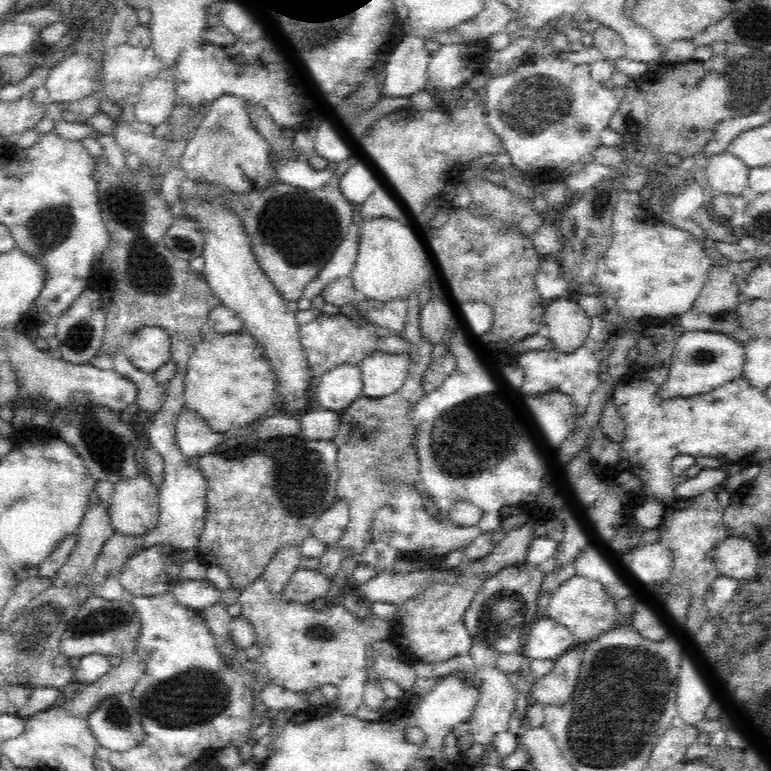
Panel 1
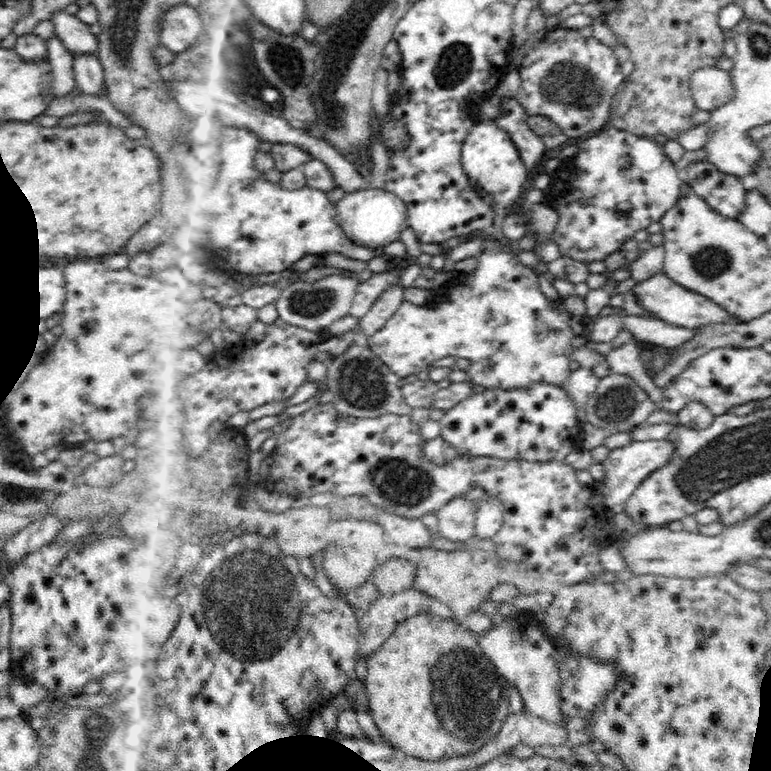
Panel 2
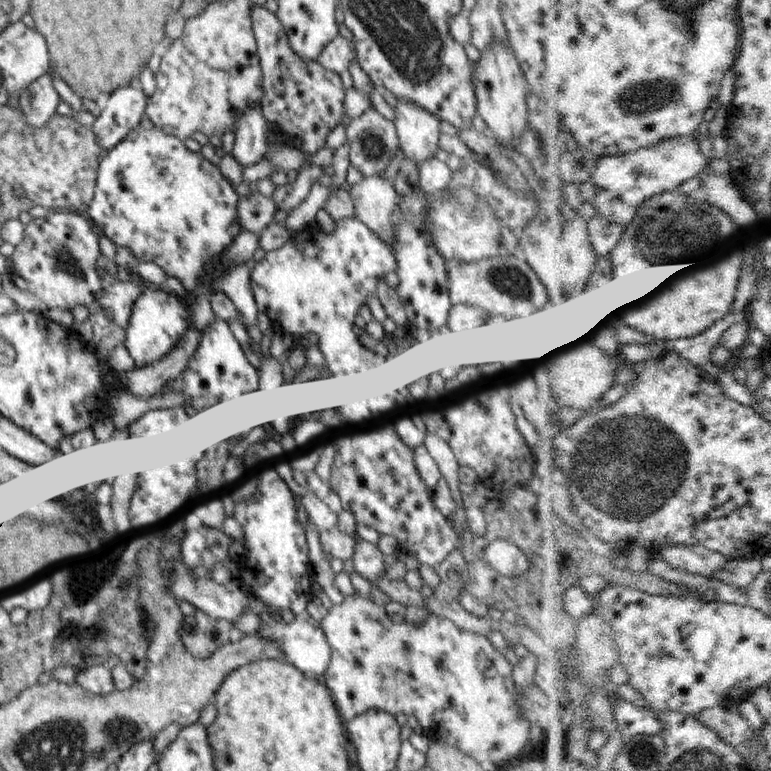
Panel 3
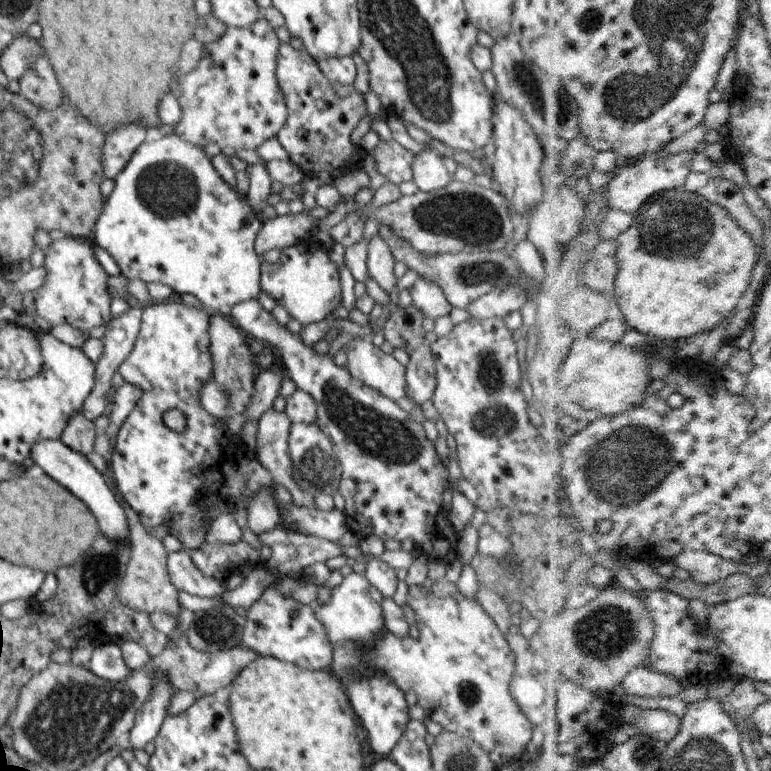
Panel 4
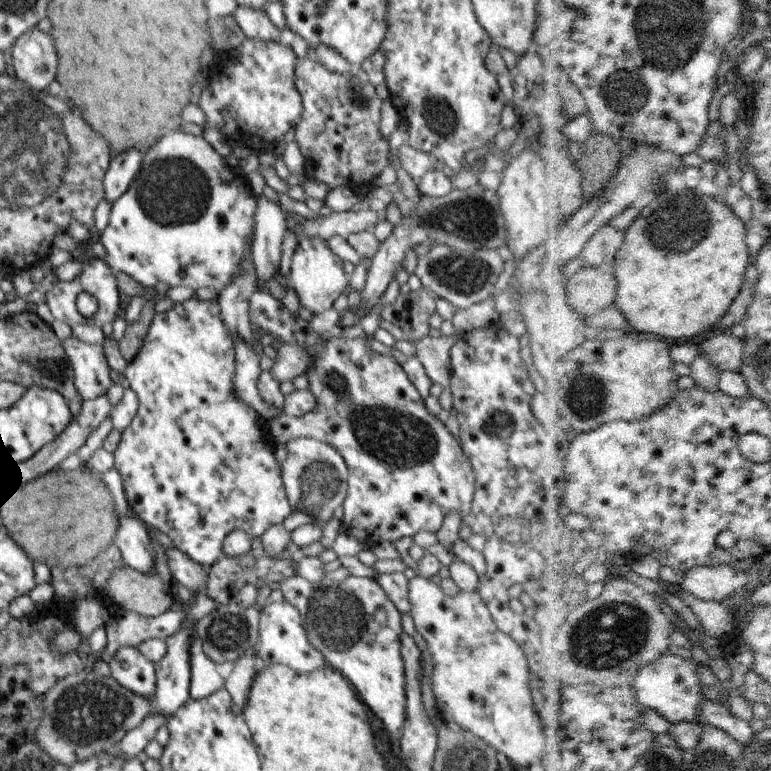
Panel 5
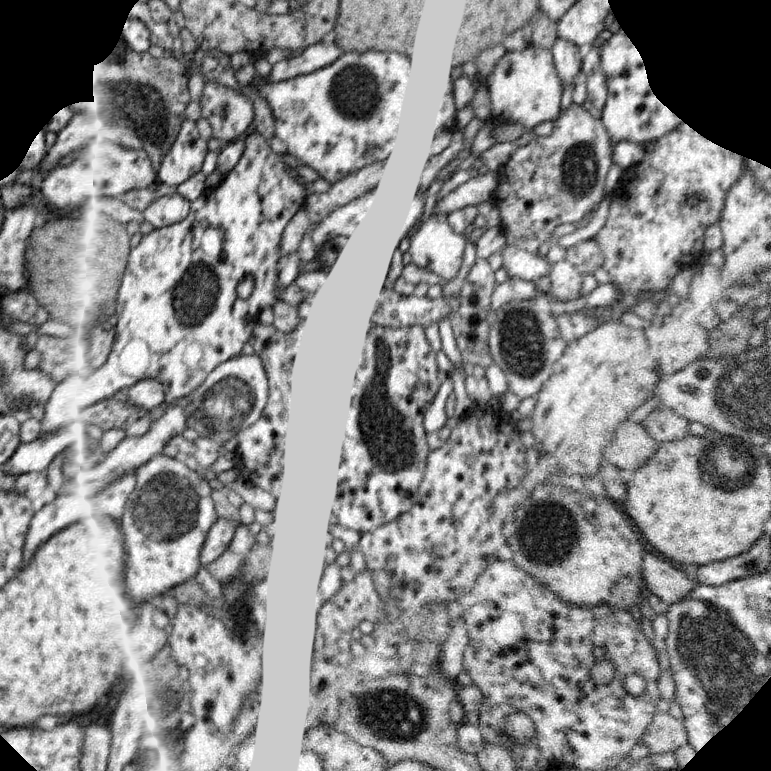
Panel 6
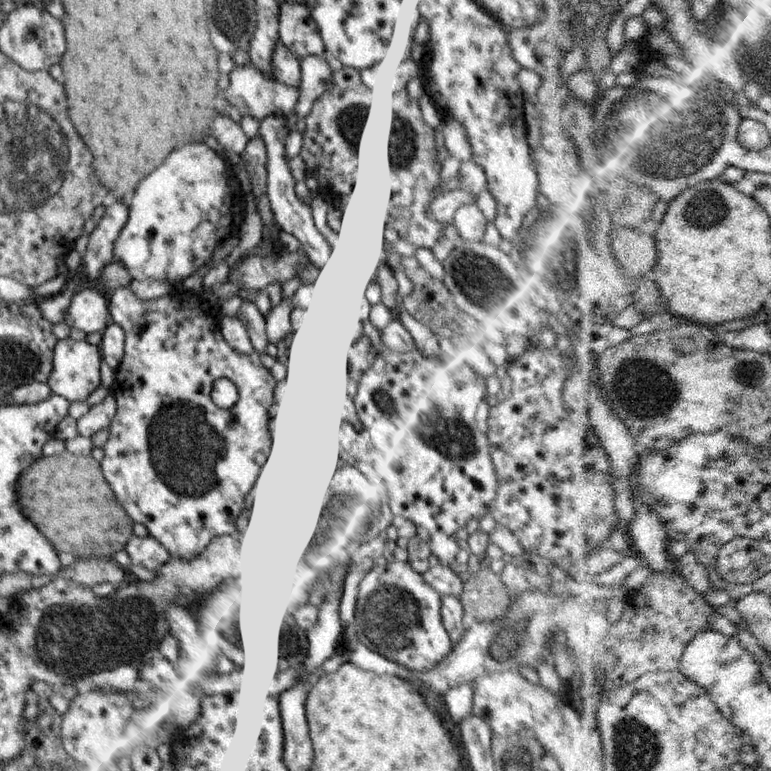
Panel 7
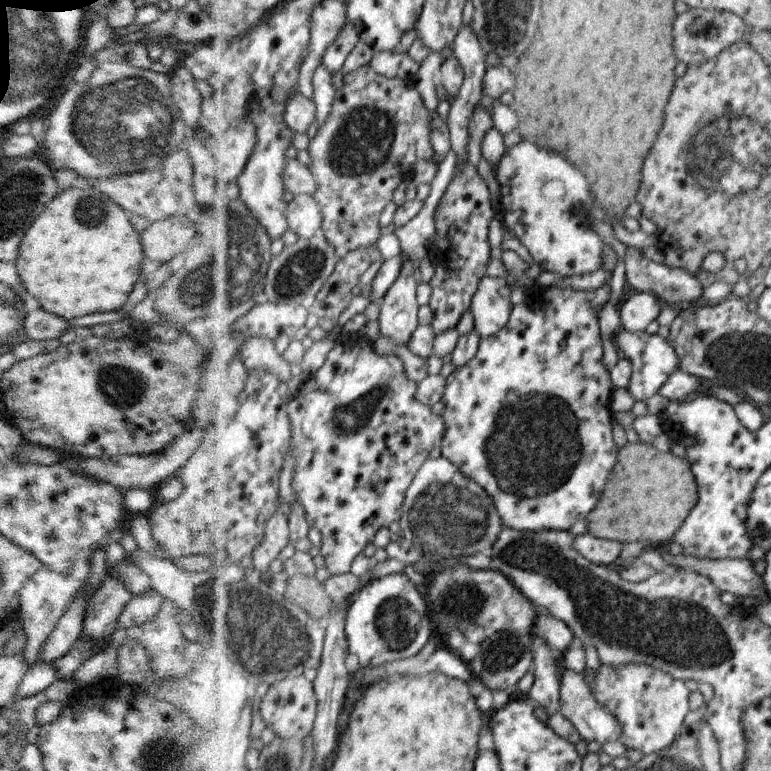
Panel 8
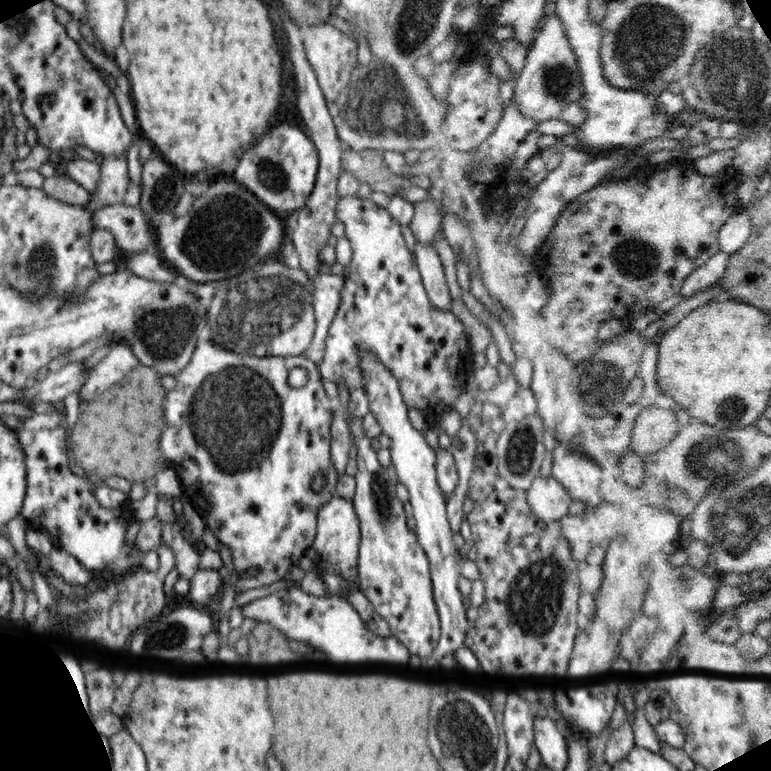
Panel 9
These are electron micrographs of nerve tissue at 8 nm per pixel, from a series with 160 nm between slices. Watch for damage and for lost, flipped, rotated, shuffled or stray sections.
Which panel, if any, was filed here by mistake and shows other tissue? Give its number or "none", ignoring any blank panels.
1

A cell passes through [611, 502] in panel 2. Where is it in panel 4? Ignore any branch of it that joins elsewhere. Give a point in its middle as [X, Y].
[429, 171]

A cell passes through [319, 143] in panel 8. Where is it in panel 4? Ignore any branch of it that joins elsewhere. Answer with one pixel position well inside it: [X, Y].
[319, 133]

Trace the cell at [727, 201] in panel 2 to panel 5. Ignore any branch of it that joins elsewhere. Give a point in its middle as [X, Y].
[125, 167]

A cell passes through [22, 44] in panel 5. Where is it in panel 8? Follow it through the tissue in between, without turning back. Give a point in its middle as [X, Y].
[698, 35]

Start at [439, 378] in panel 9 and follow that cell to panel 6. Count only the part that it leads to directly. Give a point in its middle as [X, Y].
[364, 462]

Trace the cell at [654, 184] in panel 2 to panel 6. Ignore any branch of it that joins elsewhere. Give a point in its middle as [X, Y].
[357, 110]

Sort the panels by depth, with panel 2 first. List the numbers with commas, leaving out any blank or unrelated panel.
2, 3, 4, 5, 6, 7, 8, 9

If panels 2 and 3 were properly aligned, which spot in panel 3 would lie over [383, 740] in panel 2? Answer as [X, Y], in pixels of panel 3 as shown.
[734, 309]

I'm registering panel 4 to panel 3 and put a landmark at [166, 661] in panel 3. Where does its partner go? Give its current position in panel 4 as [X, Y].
[165, 649]

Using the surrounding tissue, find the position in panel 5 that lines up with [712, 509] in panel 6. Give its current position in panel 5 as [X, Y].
[696, 264]

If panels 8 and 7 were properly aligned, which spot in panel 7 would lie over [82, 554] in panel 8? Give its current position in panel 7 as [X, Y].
[724, 552]

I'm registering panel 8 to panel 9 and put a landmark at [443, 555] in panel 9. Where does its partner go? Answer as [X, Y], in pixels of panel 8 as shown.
[400, 227]

